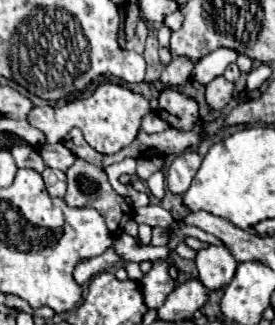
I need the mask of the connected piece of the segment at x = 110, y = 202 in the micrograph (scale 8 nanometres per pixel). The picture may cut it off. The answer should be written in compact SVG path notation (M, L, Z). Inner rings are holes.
M78 158L78 160L74 162L74 166L70 166L70 170L66 172L66 176L68 176L68 190L66 190L66 194L64 194L64 202L66 202L68 206L74 206L74 208L86 206L86 208L98 210L98 212L104 216L110 234L120 234L120 232L124 230L124 224L126 224L128 220L132 220L134 210L124 202L122 196L118 196L118 194L112 190L110 182L108 182L108 176L106 176L106 172L104 172L102 168L98 168L98 166L90 164L90 162Z

